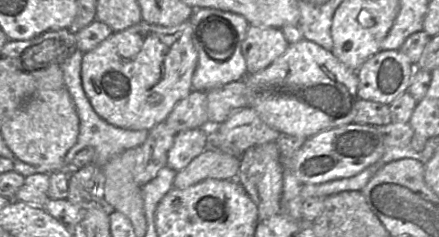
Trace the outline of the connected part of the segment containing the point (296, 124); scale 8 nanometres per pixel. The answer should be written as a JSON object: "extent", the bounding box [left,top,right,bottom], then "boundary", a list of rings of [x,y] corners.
{"extent":[242,39,358,139],"boundary":[[[302,39],[296,43],[290,43],[287,49],[285,50],[285,52],[281,56],[276,58],[268,67],[266,67],[265,69],[259,72],[247,74],[242,80],[244,81],[248,89],[249,107],[253,108],[257,112],[258,116],[265,124],[277,130],[281,134],[298,136],[298,137],[303,137],[307,139],[318,134],[319,132],[354,123],[355,102],[358,99],[357,70],[350,69],[341,61],[339,61],[331,53],[331,51],[328,51],[320,47],[319,45],[317,45],[312,41]]]}

